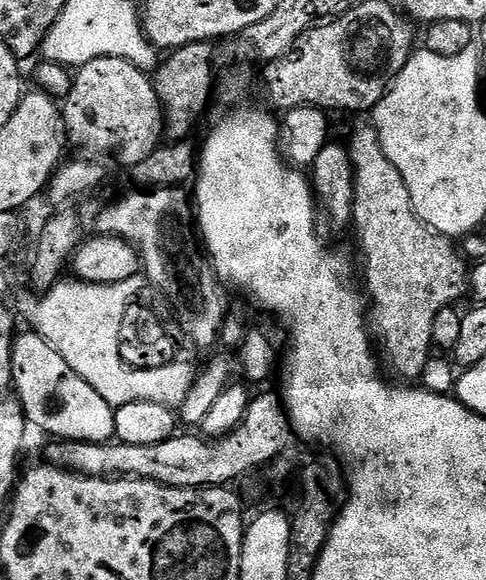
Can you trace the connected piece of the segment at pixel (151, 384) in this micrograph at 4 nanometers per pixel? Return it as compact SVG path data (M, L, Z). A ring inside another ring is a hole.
M75 277L65 278L55 283L48 291L43 292L40 298L40 311L36 311L36 324L31 326L35 334L41 335L45 341L102 397L102 401L109 403L114 409L122 405L130 405L130 401L150 401L151 403L165 403L167 407L179 409L186 401L187 394L195 383L197 372L188 363L177 361L166 365L162 369L138 369L126 365L120 356L120 326L122 325L122 313L126 305L131 303L133 298L141 294L140 291L146 287L145 280L137 277L118 281L117 283L86 283Z

